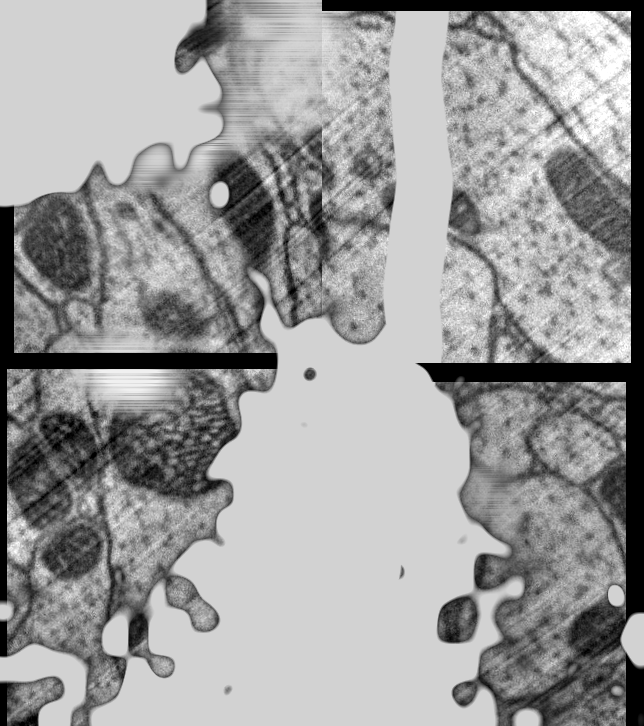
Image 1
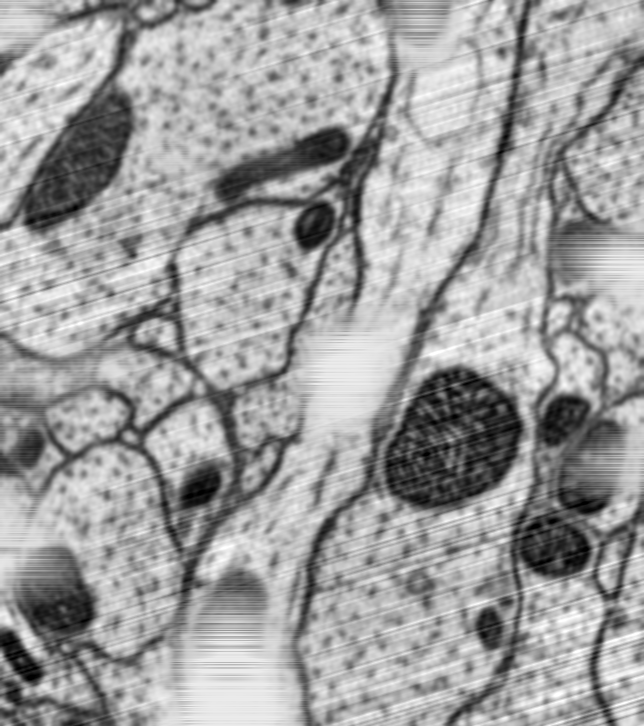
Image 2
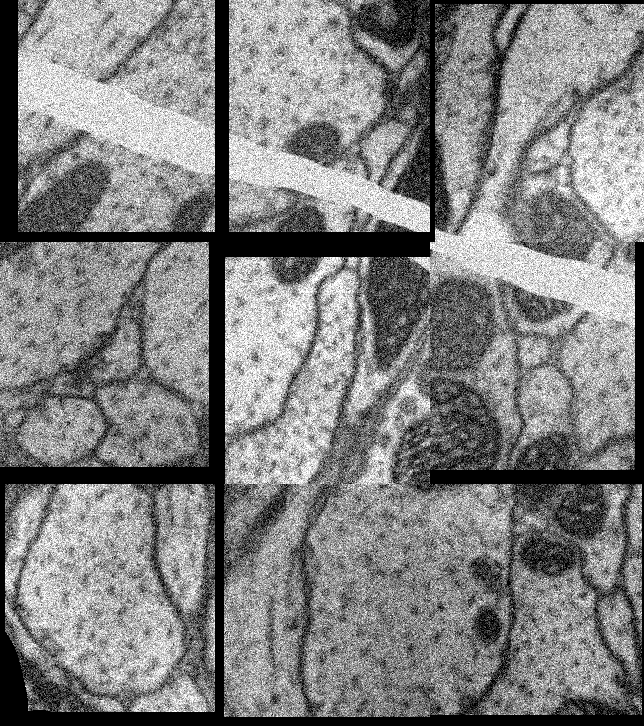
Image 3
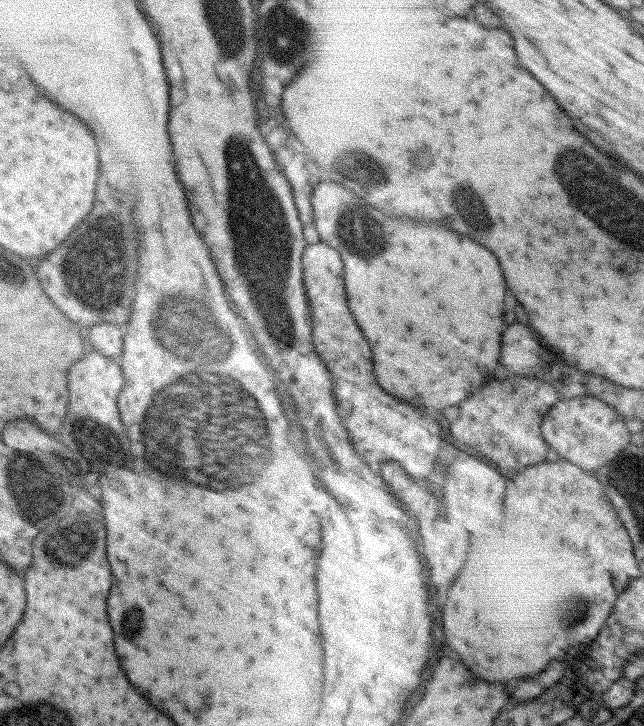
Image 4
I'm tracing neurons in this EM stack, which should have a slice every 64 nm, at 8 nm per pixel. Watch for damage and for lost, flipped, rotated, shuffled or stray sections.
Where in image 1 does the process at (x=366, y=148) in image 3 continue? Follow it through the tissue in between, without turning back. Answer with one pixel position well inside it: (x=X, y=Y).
(x=286, y=159)

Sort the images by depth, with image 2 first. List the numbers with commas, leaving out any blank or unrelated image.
2, 1, 4, 3

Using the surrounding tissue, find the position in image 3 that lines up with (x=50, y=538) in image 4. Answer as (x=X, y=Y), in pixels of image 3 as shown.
(x=567, y=551)

